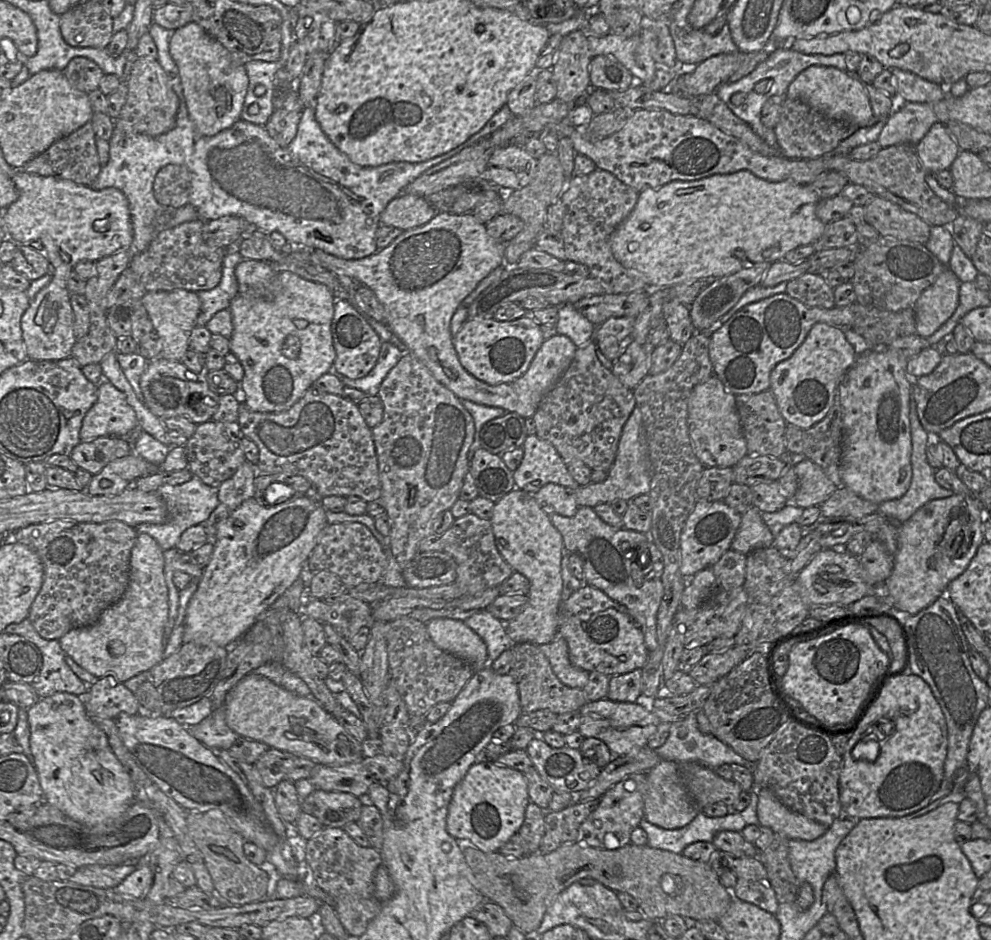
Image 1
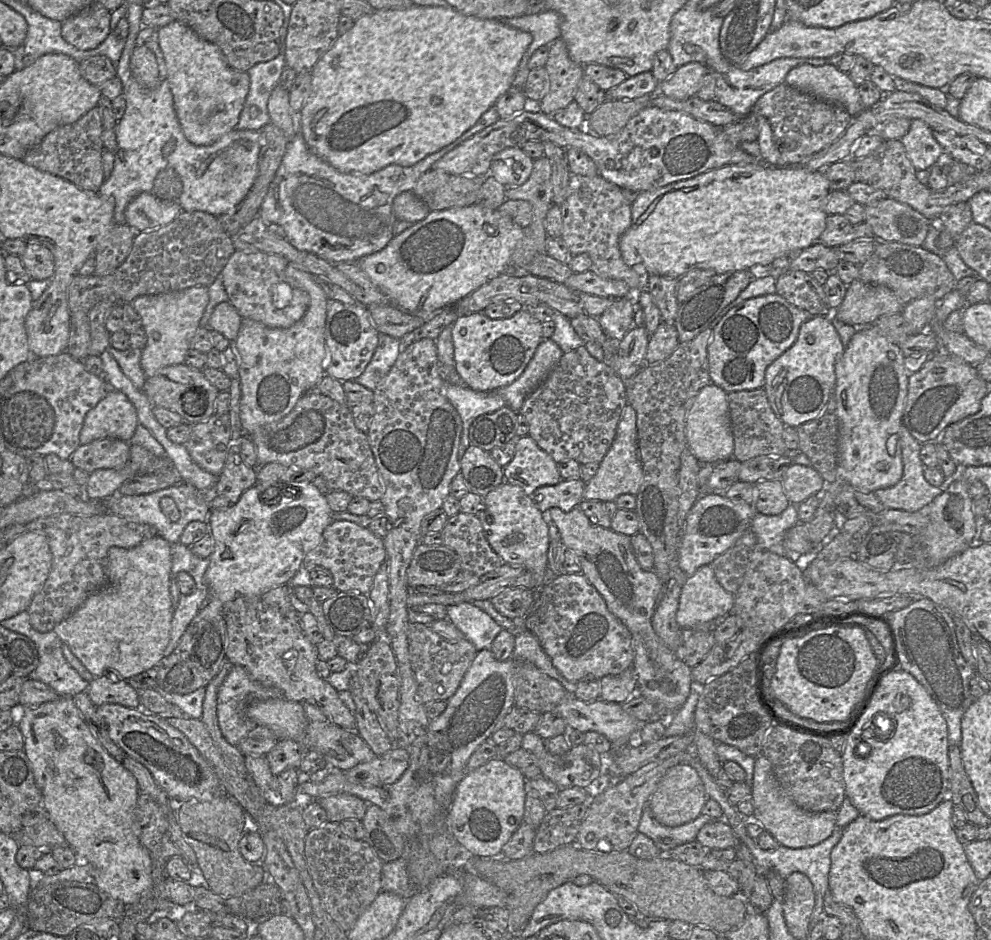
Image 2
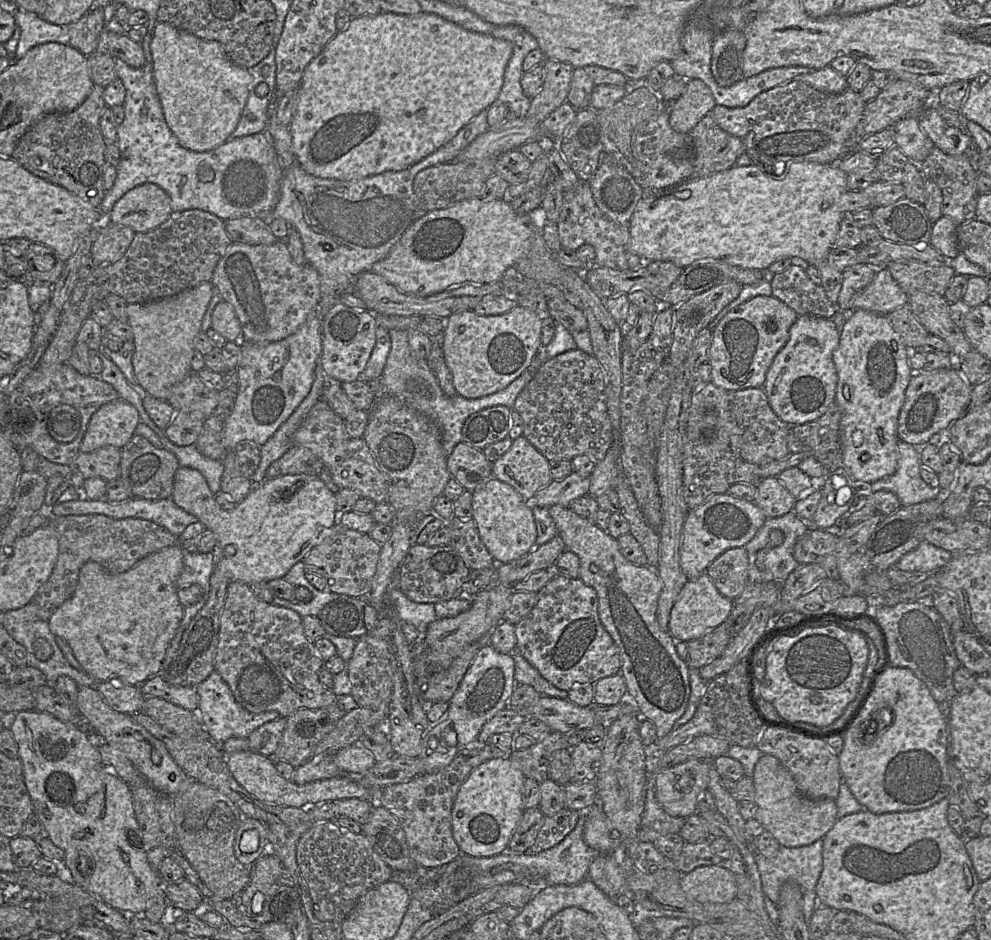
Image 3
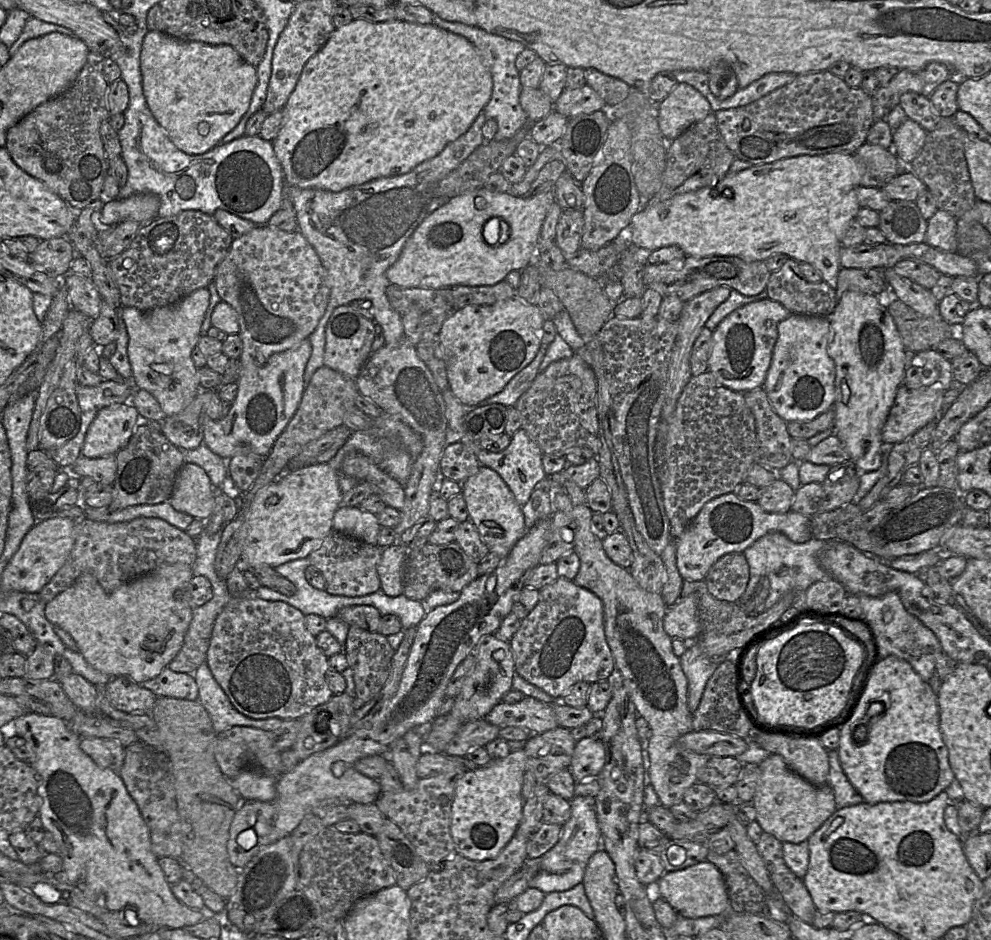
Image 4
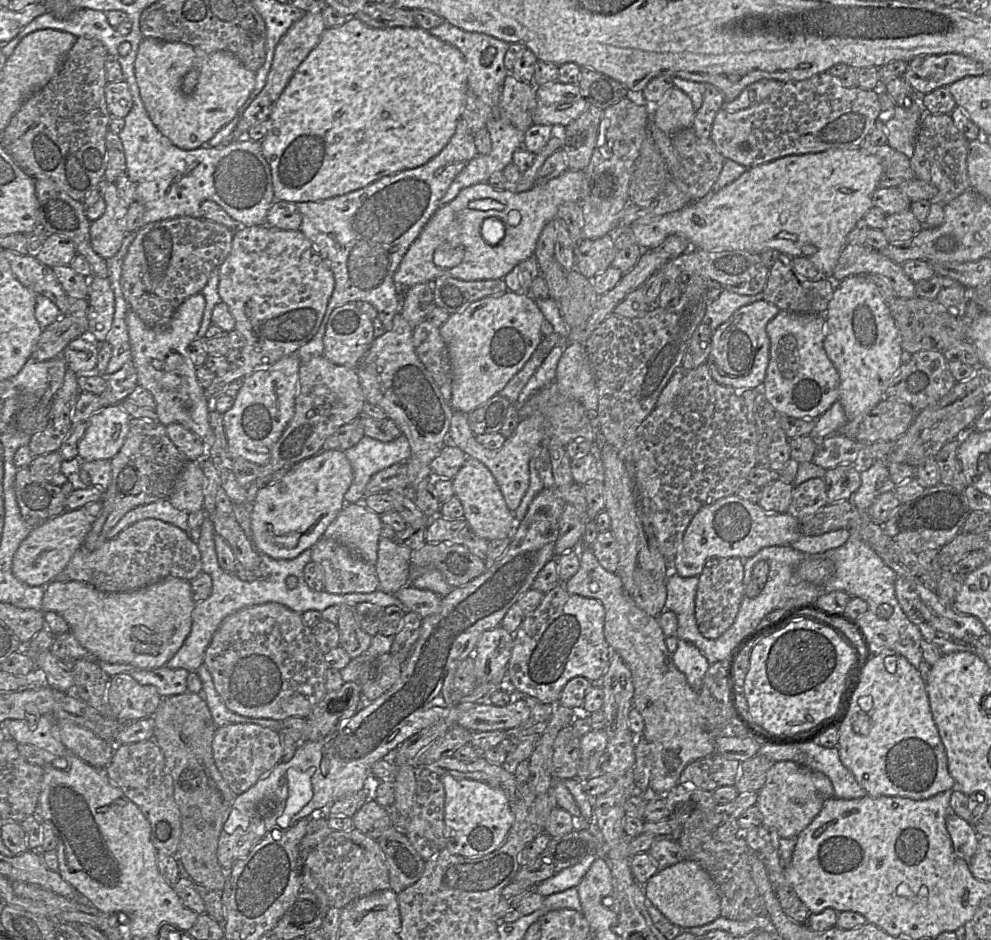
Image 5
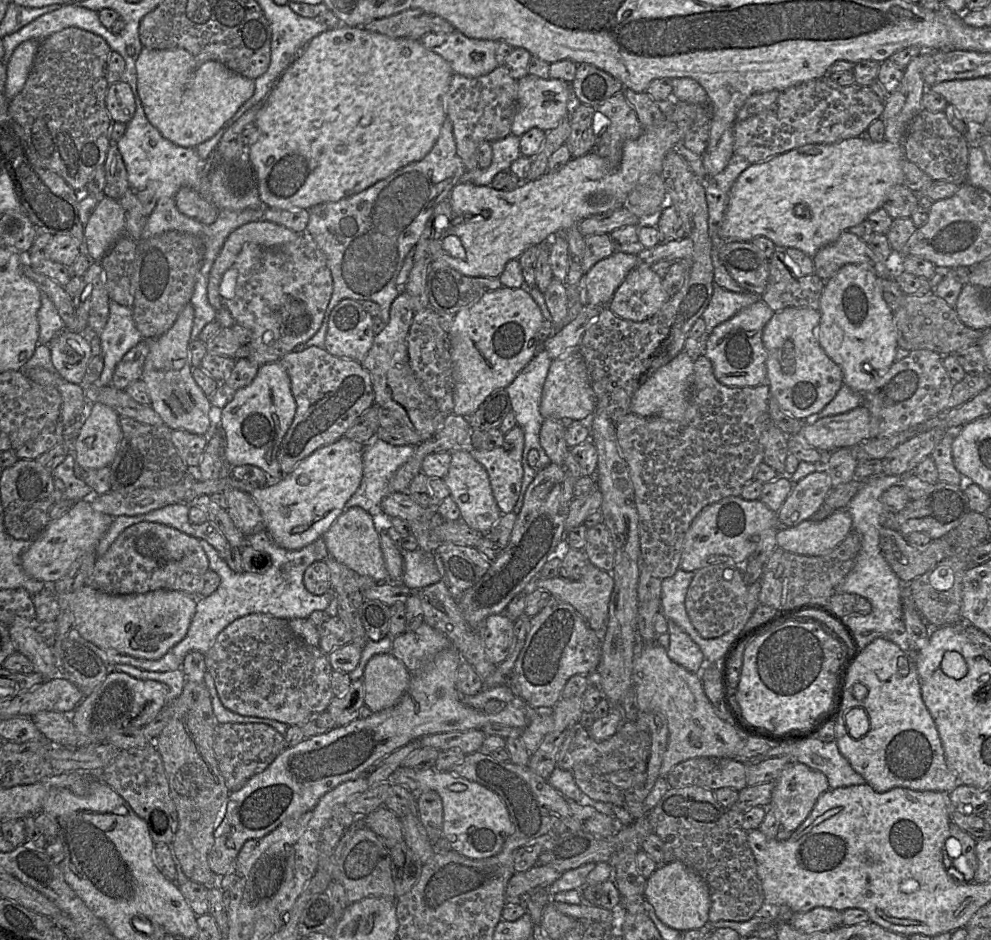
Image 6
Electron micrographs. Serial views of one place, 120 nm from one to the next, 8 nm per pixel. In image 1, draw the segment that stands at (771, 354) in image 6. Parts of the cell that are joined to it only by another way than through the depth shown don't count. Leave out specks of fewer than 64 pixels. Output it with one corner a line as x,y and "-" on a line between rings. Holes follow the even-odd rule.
821,322
814,324
794,353
779,362
770,373
769,391
785,422
805,430
821,421
833,404
837,385
856,358
857,354
841,328

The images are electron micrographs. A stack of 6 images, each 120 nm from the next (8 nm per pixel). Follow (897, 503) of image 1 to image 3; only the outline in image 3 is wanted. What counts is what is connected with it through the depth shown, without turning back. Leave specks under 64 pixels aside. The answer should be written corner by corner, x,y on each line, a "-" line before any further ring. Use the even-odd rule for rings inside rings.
898,440
899,459
894,474
856,489
857,496
879,490
894,493
901,506
918,504
941,497
941,488
931,487
920,475
920,453
918,447

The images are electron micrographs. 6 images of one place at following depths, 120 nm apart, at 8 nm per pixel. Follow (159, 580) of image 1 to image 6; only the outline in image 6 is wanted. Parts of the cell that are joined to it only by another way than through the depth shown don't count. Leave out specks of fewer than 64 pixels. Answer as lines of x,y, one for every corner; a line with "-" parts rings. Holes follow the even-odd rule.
84,585
69,594
69,605
73,613
73,628
87,641
134,658
157,660
186,636
198,598
165,589
109,595

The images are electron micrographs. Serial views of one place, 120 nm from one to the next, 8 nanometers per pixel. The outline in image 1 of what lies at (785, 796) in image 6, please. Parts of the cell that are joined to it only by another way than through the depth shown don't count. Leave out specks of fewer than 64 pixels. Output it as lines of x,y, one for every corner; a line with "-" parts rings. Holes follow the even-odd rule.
756,789
758,824
789,840
813,841
828,827
785,806
770,790

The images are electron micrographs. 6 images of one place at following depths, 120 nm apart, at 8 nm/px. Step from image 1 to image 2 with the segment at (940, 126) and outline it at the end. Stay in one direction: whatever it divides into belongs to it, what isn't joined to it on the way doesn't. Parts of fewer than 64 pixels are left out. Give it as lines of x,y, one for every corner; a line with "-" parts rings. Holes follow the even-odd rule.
911,120
908,132
900,141
916,170
929,170
945,157
943,147
933,136
932,128
922,120

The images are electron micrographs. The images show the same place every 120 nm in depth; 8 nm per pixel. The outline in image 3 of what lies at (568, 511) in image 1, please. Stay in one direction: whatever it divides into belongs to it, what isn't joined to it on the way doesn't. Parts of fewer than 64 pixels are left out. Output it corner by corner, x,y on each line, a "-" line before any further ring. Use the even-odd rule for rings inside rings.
573,471
562,480
553,480
548,486
540,489
527,500
528,505
549,508
559,504
570,507
573,500
588,495
590,489
590,477
583,477

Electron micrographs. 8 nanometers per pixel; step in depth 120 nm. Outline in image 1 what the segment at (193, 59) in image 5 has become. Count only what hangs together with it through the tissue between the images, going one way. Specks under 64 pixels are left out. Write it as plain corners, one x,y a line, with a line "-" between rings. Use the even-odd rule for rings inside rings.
190,22
174,30
169,52
179,69
189,118
200,135
214,136
241,118
248,75
245,66
235,64
230,52
220,42
199,24

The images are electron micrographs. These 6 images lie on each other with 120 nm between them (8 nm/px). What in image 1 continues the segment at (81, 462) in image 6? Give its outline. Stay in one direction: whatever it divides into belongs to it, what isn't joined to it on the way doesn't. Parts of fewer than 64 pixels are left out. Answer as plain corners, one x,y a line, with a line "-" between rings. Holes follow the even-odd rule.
102,381
98,385
98,399
83,419
81,442
98,437
128,437
136,429
137,416
126,395
109,381

